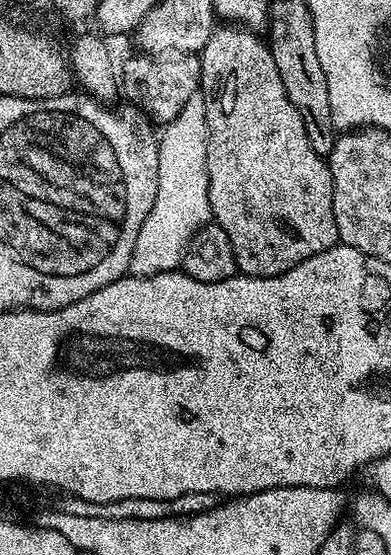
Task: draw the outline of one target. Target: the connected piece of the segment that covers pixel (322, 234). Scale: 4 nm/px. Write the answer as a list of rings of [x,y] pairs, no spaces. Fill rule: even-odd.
[[[221,23],[200,53],[200,91],[206,102],[206,170],[212,220],[226,232],[236,267],[246,276],[277,276],[314,254],[338,243],[334,222],[332,175],[328,161],[310,146],[302,114],[286,98],[286,86],[274,66],[274,54],[257,33],[235,24]]]

